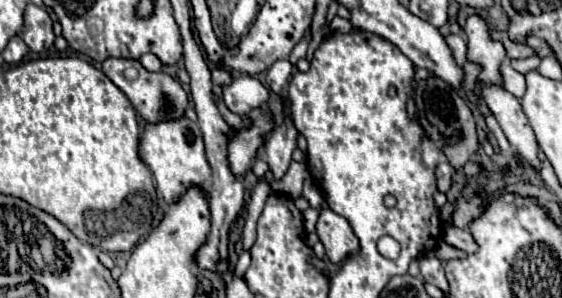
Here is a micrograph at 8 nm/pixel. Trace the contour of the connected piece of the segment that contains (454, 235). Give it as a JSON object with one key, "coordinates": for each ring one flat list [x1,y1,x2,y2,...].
{"coordinates":[[448,227,444,231,444,241,456,249,462,249,466,253,476,253,478,245,474,243,472,235,468,229,458,229,458,227]]}

